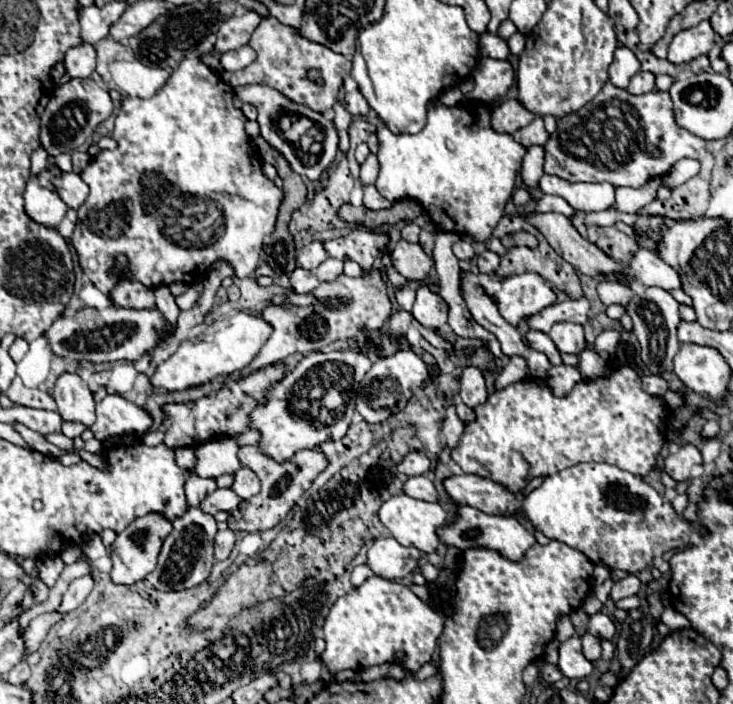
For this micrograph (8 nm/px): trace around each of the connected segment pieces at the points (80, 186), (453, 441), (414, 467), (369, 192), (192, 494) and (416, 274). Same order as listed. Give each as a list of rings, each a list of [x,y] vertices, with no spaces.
[[[74,172],[58,176],[58,178],[54,180],[54,184],[56,184],[56,190],[60,192],[60,198],[64,200],[64,204],[66,204],[68,208],[78,210],[78,208],[84,204],[84,200],[88,198],[88,186],[86,186],[84,180],[82,180],[78,174],[74,174]]]
[[[452,405],[447,409],[442,428],[446,445],[450,449],[456,447],[456,444],[458,444],[458,440],[460,440],[464,431],[464,423],[459,419],[455,409],[455,405]]]
[[[408,452],[400,462],[398,462],[398,470],[406,476],[420,476],[430,472],[430,460],[420,454],[420,452]]]
[[[364,186],[364,206],[370,210],[382,210],[382,208],[390,208],[392,202],[384,200],[384,196],[376,192],[376,186]]]
[[[190,472],[190,478],[186,480],[186,500],[188,500],[188,512],[182,518],[176,518],[172,522],[174,530],[172,534],[164,540],[160,554],[158,554],[158,564],[154,568],[154,572],[150,572],[146,578],[148,582],[156,588],[156,590],[186,590],[192,586],[198,586],[200,582],[204,582],[210,576],[212,564],[214,564],[214,548],[212,548],[212,540],[218,532],[216,528],[216,520],[210,514],[200,512],[198,504],[204,496],[208,496],[208,492],[214,492],[216,480],[214,478],[200,478],[196,472]]]
[[[400,240],[390,254],[394,268],[406,280],[424,280],[434,270],[434,258],[422,250],[420,244]]]

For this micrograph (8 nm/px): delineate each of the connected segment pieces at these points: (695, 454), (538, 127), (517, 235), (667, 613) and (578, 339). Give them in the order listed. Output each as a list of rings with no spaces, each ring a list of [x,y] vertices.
[[[684,444],[678,446],[668,458],[666,458],[666,474],[670,474],[676,482],[688,480],[690,478],[690,468],[694,464],[702,464],[702,456],[700,450],[694,444]]]
[[[536,118],[536,120],[532,120],[532,124],[528,124],[528,126],[514,132],[514,140],[524,144],[526,148],[532,146],[532,144],[546,144],[548,136],[550,134],[546,132],[542,118]]]
[[[514,232],[510,238],[512,238],[514,246],[528,246],[528,248],[536,248],[536,244],[538,244],[538,240],[536,240],[530,232]]]
[[[672,606],[664,608],[662,612],[662,622],[670,628],[670,630],[682,630],[682,628],[688,628],[688,620],[684,616],[680,616],[680,612],[676,612]]]
[[[556,322],[548,336],[554,340],[560,352],[578,354],[582,348],[586,348],[584,330],[580,324],[574,324],[574,322]]]

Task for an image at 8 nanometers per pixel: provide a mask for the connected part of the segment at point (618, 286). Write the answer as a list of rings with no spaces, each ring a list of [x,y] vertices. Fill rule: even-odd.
[[[606,278],[606,280],[598,282],[598,296],[600,296],[602,304],[606,304],[606,306],[610,306],[610,304],[622,304],[622,306],[626,306],[632,300],[634,290],[624,280]]]

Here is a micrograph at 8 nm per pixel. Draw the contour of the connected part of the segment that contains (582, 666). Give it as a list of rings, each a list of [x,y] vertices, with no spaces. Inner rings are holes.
[[[572,636],[572,638],[568,638],[566,642],[560,644],[558,668],[562,670],[564,676],[576,678],[576,680],[582,680],[582,678],[586,678],[586,676],[592,674],[594,666],[592,666],[592,662],[586,660],[584,654],[582,654],[580,636]]]

